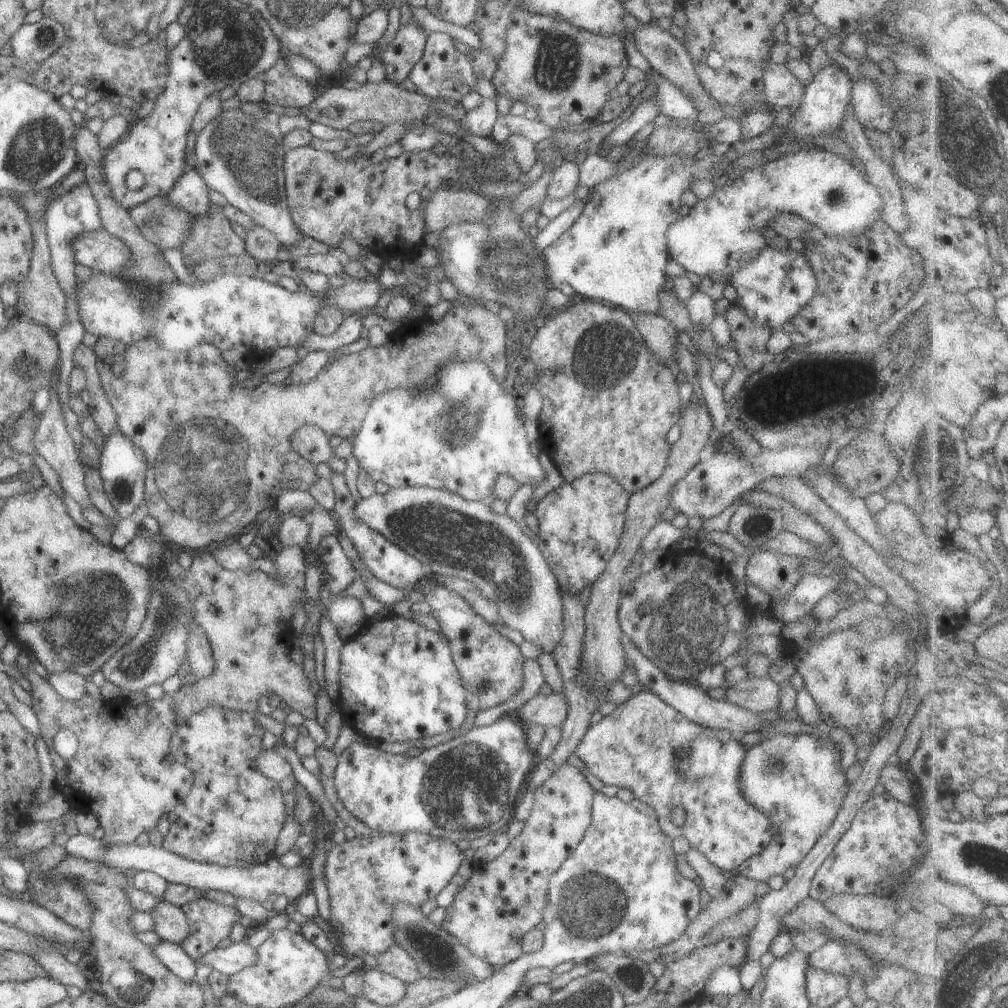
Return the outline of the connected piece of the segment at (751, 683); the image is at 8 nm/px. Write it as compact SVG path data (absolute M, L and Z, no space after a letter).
M769 677L761 680L761 678L743 678L738 681L725 680L721 685L724 690L723 700L731 702L731 704L737 704L741 708L747 708L751 712L775 712L777 710L777 704L779 704L779 689L780 686L773 682Z

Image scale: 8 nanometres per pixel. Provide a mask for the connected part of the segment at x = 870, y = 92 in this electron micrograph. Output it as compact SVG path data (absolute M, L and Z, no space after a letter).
M859 78L851 83L849 103L853 106L855 120L867 129L889 132L893 110L877 94L877 82Z

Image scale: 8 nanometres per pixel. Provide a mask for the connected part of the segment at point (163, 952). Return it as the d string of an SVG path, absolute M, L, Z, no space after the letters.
M159 937L157 943L150 949L181 982L189 982L195 978L194 967L188 965L187 956L179 945L173 944L169 940L161 940Z

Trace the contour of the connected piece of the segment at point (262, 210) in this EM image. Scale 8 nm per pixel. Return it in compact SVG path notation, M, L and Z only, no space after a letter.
M223 110L196 136L193 168L207 187L221 194L227 204L247 214L255 226L263 226L285 249L293 248L304 235L295 228L289 216L282 173L287 149L277 126L276 121L249 116L241 110Z

